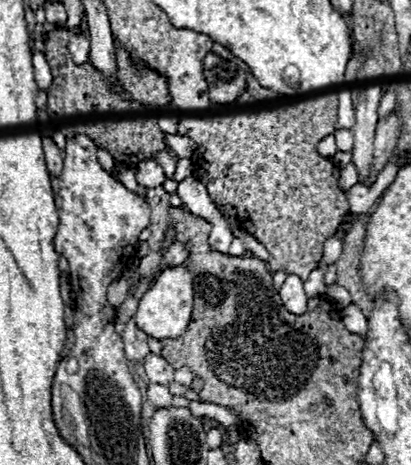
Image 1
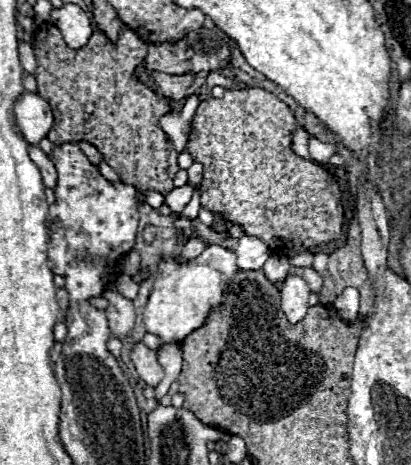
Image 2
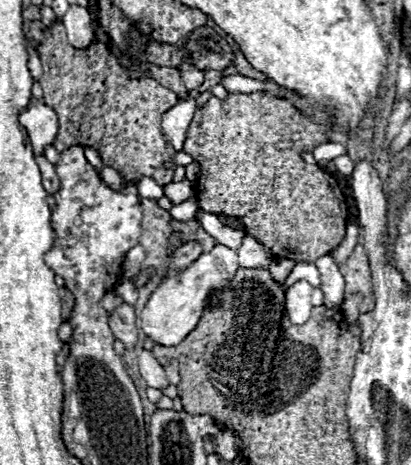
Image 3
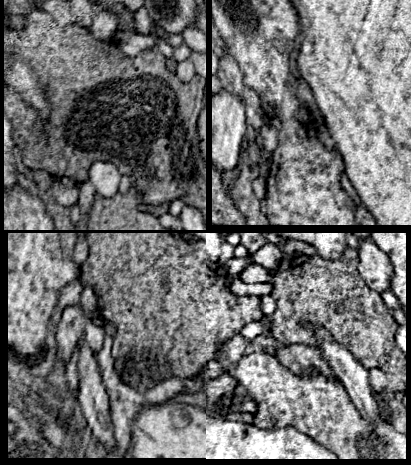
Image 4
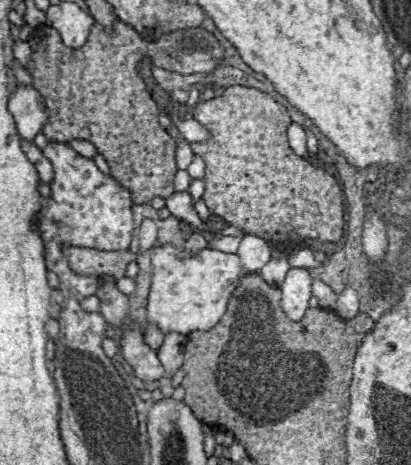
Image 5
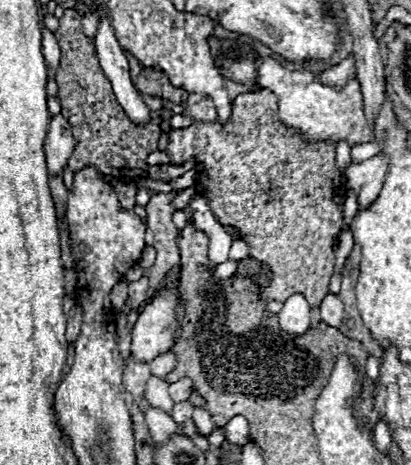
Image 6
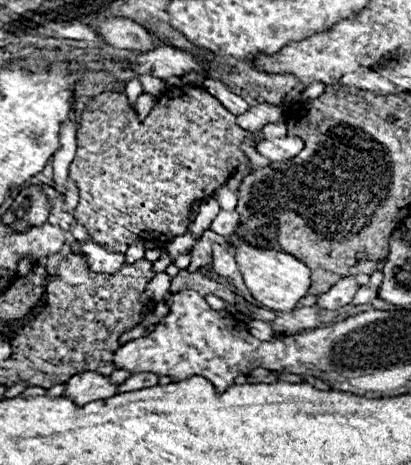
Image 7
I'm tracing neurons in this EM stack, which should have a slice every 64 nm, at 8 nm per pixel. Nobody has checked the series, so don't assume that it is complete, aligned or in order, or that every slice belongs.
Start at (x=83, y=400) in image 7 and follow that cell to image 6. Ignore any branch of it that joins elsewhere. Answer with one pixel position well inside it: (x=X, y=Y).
(x=59, y=143)

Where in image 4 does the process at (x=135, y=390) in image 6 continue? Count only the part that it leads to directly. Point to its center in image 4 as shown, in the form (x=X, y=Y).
(x=229, y=75)

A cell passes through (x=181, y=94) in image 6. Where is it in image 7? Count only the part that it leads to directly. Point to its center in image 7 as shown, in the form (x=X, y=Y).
(x=13, y=304)

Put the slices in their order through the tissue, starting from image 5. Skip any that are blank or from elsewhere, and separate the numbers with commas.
5, 2, 3, 7, 1, 4, 6

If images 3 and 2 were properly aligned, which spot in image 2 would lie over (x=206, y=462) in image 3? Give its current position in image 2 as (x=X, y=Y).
(x=211, y=464)

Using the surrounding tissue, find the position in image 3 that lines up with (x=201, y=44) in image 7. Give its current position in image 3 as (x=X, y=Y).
(x=390, y=214)

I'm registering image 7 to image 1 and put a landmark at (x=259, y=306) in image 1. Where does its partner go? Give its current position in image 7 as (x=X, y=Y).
(x=289, y=185)

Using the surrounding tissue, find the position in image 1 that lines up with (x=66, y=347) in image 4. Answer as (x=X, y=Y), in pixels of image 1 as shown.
(x=379, y=148)

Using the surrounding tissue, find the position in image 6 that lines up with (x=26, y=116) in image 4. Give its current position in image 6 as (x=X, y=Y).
(x=348, y=400)

